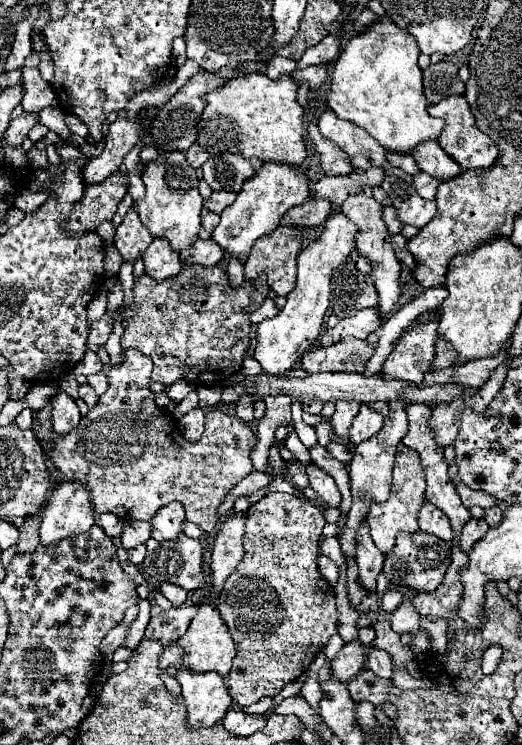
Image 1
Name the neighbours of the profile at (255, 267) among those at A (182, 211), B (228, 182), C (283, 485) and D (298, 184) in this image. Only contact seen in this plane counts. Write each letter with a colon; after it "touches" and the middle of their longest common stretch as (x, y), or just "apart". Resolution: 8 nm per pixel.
A: apart
B: apart
C: apart
D: touches (258, 239)

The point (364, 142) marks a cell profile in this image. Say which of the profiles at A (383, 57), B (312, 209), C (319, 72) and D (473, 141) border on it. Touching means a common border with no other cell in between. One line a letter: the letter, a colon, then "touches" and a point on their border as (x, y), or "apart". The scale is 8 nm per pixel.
A: touches (360, 127)
B: apart
C: apart
D: apart

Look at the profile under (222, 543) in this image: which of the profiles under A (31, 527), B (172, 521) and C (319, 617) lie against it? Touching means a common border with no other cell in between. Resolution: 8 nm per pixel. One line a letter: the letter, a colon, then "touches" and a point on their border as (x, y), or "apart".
A: apart
B: apart
C: touches (240, 560)

